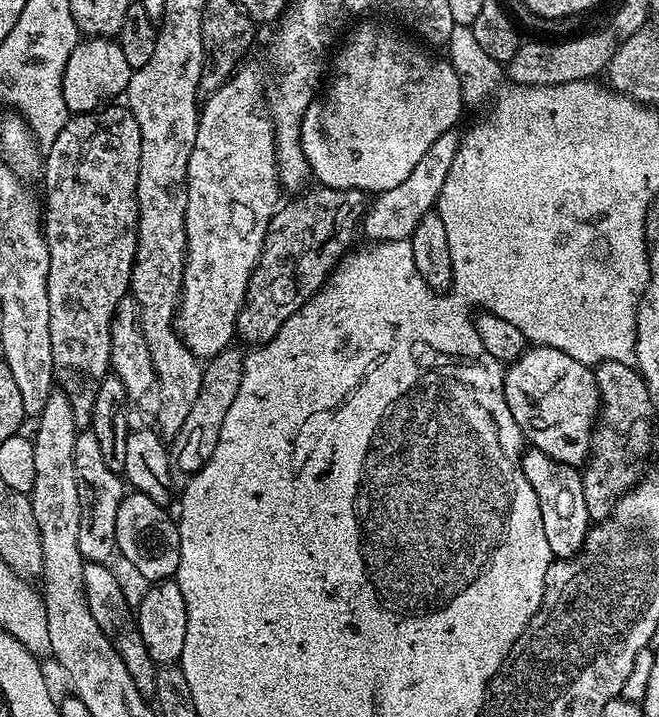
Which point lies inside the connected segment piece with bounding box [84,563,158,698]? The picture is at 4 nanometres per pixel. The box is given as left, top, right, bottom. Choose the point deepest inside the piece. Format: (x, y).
(104, 594)

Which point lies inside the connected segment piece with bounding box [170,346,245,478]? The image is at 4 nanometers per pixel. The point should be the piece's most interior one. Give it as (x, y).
(190, 449)

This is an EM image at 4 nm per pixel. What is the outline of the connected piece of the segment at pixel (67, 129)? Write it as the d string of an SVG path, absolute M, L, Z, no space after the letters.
M105 106L96 109L95 112L78 112L75 113L66 122L66 126L62 126L62 134L58 134L58 138L54 138L54 142L46 150L46 155L42 160L42 177L44 176L44 200L42 196L42 231L44 233L44 241L48 247L48 301L50 302L50 346L52 347L52 369L56 375L54 381L55 387L59 391L66 394L66 398L70 398L70 410L74 410L74 422L77 429L84 430L91 425L92 411L94 410L94 398L98 398L98 386L102 386L102 382L110 374L112 367L112 347L110 346L110 334L112 333L112 315L116 312L118 302L123 296L129 295L130 285L132 282L132 264L136 261L136 223L138 222L138 198L136 191L138 190L138 162L142 158L142 134L138 122L134 118L134 114L127 106L120 106L120 108L112 108L116 106Z

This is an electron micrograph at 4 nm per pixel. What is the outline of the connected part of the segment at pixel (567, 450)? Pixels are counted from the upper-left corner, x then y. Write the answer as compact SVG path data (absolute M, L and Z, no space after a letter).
M532 346L525 350L513 364L507 365L504 373L504 397L506 398L506 406L510 406L510 414L514 414L514 422L518 422L523 439L528 440L533 449L537 452L544 452L550 458L554 458L563 464L571 464L580 466L588 459L588 450L592 447L592 434L598 423L598 413L600 411L600 391L596 385L596 373L589 365L578 362L575 355L571 352L563 352L562 350L554 350L550 346Z

